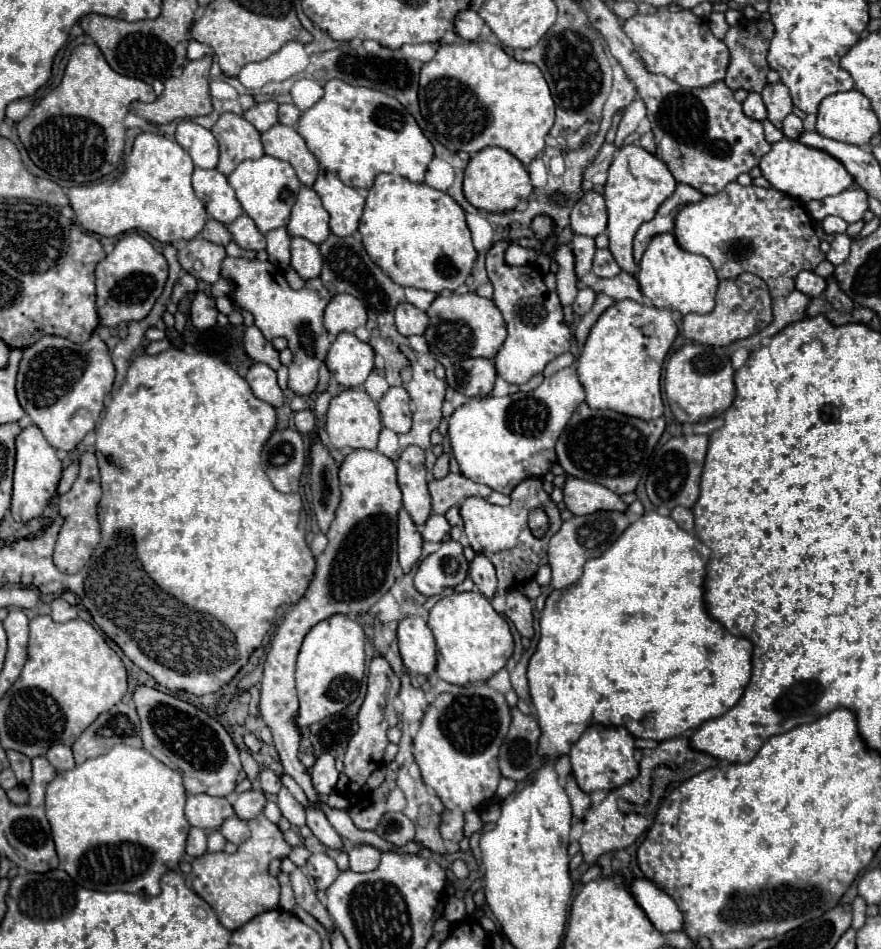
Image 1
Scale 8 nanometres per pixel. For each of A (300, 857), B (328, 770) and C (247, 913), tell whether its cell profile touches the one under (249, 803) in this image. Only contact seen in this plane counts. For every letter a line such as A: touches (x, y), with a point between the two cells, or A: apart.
A: apart
B: apart
C: touches (254, 816)

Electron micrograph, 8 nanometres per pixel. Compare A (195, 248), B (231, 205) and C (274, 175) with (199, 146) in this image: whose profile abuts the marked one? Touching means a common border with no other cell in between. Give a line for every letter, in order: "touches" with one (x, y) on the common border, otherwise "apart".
A: apart
B: touches (205, 168)
C: apart

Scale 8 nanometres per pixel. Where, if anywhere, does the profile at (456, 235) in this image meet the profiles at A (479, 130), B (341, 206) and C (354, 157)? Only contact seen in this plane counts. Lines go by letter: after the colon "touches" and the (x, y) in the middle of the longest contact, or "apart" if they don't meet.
A: apart
B: touches (362, 213)
C: touches (395, 174)

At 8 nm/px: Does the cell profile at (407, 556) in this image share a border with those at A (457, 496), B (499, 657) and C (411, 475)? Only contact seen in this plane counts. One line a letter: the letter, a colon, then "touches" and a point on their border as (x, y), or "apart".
A: apart
B: apart
C: touches (411, 518)

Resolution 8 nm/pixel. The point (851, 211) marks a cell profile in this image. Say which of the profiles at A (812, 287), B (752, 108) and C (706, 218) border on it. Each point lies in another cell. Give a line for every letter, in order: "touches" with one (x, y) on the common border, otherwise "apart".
A: apart
B: apart
C: touches (809, 213)

